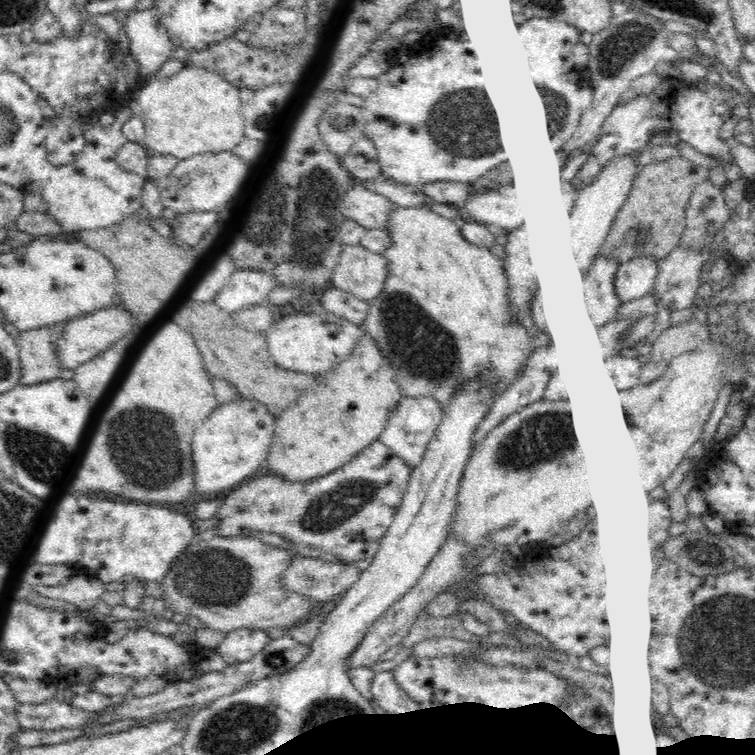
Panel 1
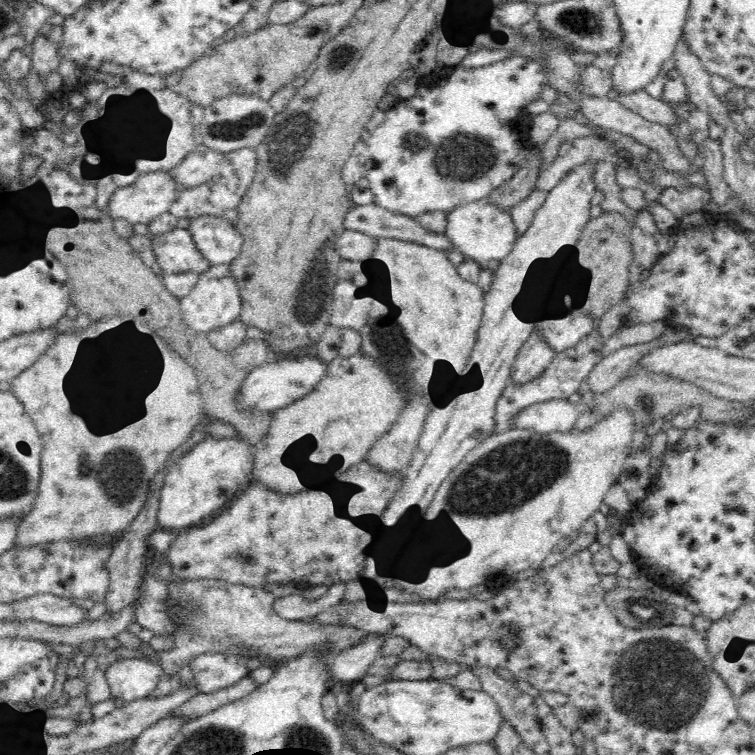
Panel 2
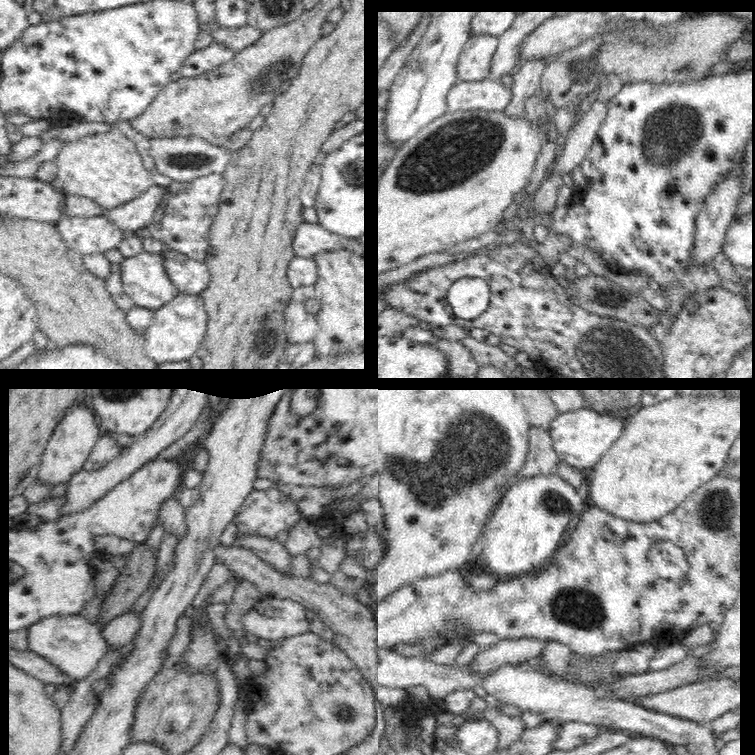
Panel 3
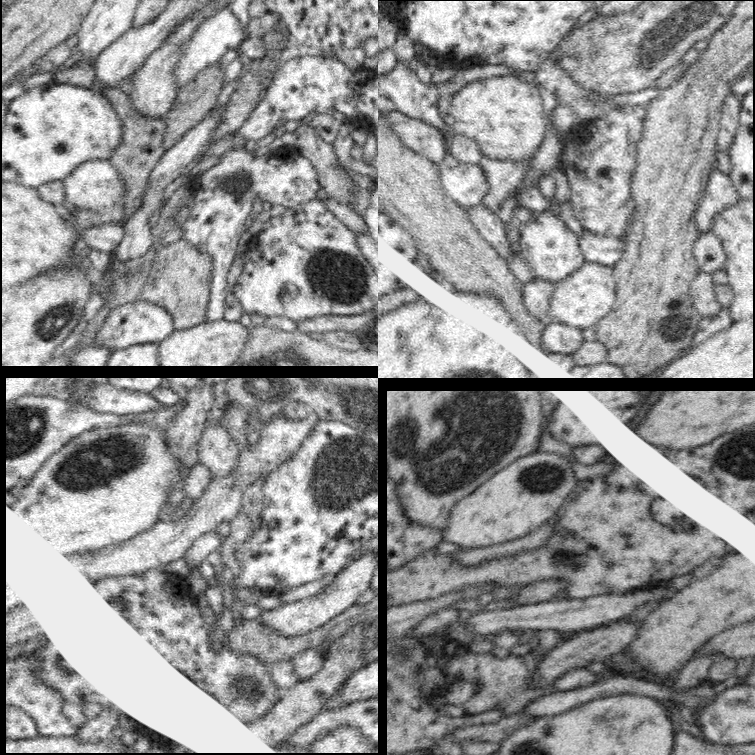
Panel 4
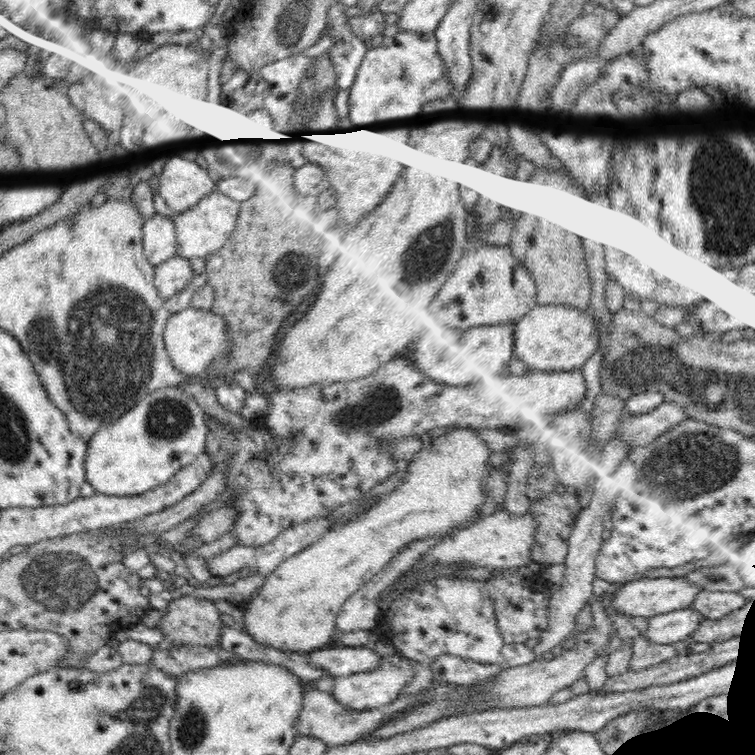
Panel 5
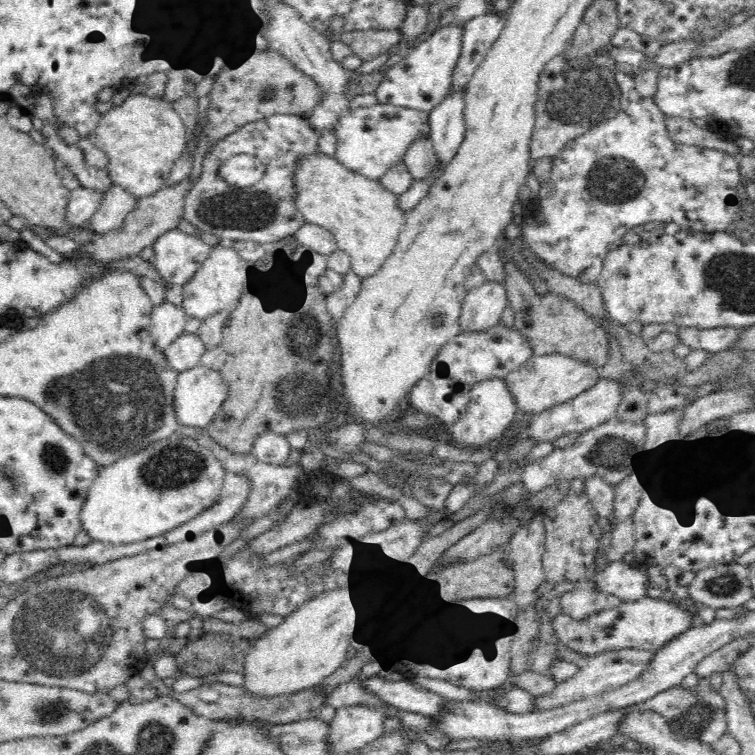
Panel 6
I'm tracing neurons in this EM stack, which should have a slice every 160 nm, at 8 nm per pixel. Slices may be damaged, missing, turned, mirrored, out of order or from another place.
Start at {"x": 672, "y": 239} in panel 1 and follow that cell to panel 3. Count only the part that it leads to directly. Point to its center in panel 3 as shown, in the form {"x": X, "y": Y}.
{"x": 175, "y": 687}

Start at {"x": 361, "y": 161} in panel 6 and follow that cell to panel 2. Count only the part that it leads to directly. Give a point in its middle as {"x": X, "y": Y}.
{"x": 453, "y": 143}

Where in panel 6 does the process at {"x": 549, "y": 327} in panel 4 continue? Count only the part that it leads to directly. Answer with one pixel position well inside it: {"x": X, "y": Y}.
{"x": 187, "y": 352}

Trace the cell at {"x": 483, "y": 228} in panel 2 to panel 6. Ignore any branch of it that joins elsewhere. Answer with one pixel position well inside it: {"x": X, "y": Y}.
{"x": 422, "y": 161}

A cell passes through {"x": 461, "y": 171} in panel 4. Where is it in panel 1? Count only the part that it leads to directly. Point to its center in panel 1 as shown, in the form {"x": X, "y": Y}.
{"x": 202, "y": 184}

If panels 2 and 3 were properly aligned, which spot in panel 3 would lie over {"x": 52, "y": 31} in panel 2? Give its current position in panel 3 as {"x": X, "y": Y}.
{"x": 0, "y": 71}

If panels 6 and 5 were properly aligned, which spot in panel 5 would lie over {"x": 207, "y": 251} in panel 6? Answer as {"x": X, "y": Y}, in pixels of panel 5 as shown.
{"x": 207, "y": 186}

